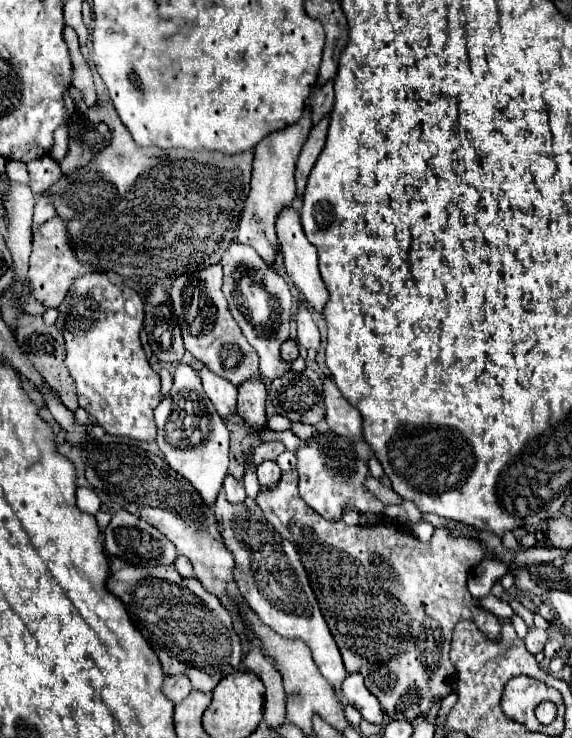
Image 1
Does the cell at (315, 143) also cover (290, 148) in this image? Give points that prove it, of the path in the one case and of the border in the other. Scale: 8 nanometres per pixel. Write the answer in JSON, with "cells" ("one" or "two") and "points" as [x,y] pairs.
{"cells":"two","points":[[291,205],[296,197],[297,190],[295,181],[296,162],[300,157],[300,152],[306,140],[308,140],[313,125]]}

